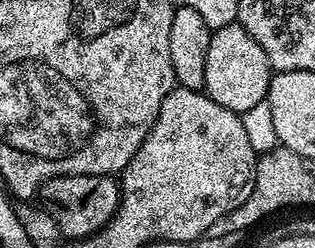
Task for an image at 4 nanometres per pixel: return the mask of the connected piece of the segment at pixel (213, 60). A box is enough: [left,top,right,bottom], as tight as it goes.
[203,22,273,113]

